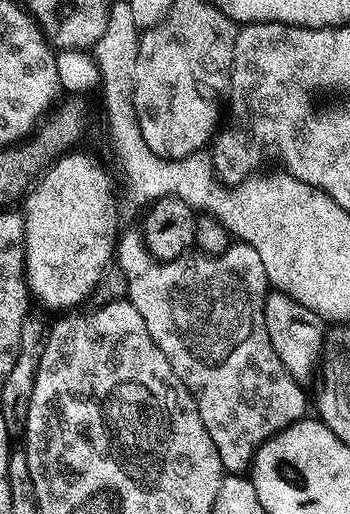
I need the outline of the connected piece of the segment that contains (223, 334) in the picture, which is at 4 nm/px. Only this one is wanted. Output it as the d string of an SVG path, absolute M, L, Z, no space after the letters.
M137 229L126 234L124 231L118 237L115 265L127 276L128 302L143 316L151 340L155 340L175 376L197 401L199 420L215 440L215 452L219 452L223 468L230 475L244 475L262 444L307 414L302 383L289 375L279 356L275 356L275 348L271 348L271 336L267 336L265 298L271 287L259 252L244 244L231 244L216 256L193 252L170 262L158 262L150 259L142 231Z

